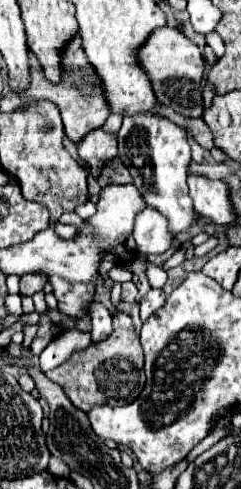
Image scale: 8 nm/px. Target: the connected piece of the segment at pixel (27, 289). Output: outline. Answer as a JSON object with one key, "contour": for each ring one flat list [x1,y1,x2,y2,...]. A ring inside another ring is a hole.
{"contour":[[23,274,21,276,21,294,25,296,33,296,35,292,43,290,43,286,47,284,47,278,43,274]]}

